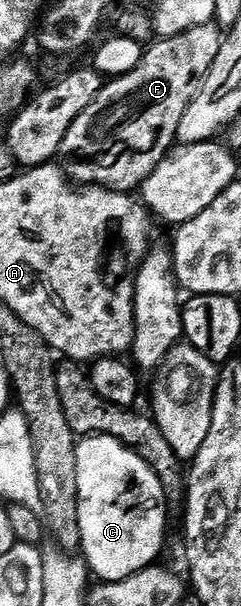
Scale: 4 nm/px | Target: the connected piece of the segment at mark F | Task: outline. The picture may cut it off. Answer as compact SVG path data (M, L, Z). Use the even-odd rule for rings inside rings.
M218 24L197 26L177 34L175 37L156 39L152 48L144 51L141 62L129 74L116 76L104 83L101 94L81 110L77 122L69 126L69 134L65 134L63 144L59 148L61 167L68 177L79 186L98 186L108 188L110 192L134 193L157 170L157 166L176 143L178 127L182 115L190 103L197 98L218 51L221 50L224 33Z

